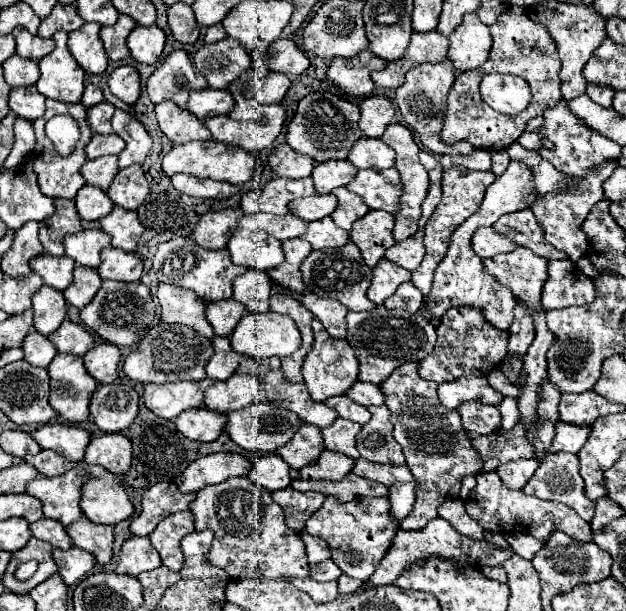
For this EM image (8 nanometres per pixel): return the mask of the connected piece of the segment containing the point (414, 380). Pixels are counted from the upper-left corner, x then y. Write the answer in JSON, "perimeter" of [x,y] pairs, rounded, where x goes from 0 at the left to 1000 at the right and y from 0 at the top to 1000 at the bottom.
{"perimeter":[[[652,592],[652,596],[642,596],[639,602],[633,602],[633,609],[626,609],[626,615],[620,615],[620,622],[613,622],[613,628],[607,628],[607,635],[617,648],[620,671],[626,674],[623,687],[629,694],[629,717],[645,733],[649,763],[655,766],[655,773],[665,782],[665,822],[661,822],[661,831],[652,841],[652,848],[645,854],[639,854],[639,864],[642,867],[674,867],[690,848],[700,845],[700,831],[709,822],[732,815],[741,779],[751,779],[751,776],[760,779],[770,773],[773,753],[770,753],[767,740],[760,740],[760,733],[754,730],[754,717],[748,714],[748,707],[738,700],[735,678],[722,674],[703,661],[700,642],[696,642],[700,628],[671,619],[665,592]]]}

